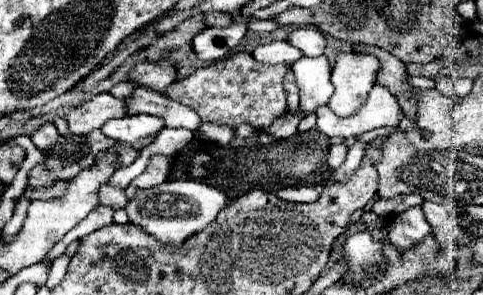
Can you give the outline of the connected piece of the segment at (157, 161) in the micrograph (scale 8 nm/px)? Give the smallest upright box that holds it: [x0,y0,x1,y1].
[131,155,171,189]

